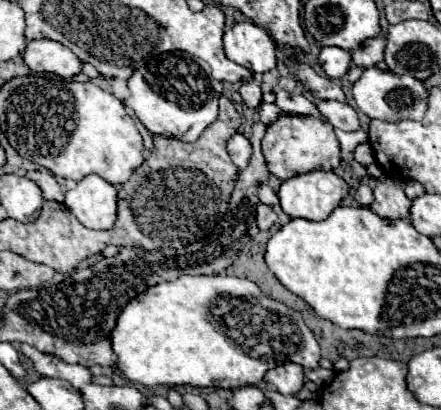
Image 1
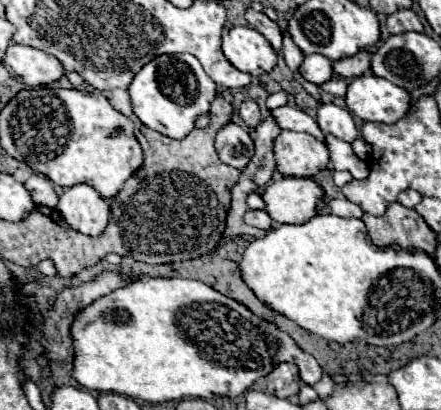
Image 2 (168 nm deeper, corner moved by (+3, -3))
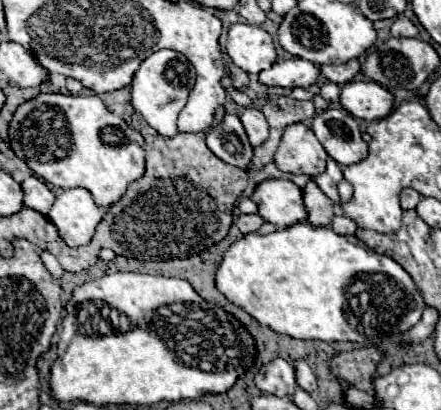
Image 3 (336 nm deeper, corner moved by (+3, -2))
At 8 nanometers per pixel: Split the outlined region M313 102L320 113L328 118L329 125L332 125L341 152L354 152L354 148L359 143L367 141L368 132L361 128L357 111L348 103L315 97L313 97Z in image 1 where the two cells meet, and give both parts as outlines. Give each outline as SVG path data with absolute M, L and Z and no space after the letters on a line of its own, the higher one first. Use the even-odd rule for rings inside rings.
M313 97L313 102L320 113L328 118L329 125L332 125L332 128L338 128L344 132L359 131L361 129L357 111L348 103L315 97Z
M333 128L335 131L336 138L340 144L340 150L343 151L351 151L354 152L354 148L359 143L364 143L368 139L368 132L363 130L362 128L359 131L353 132L344 132L338 128Z

